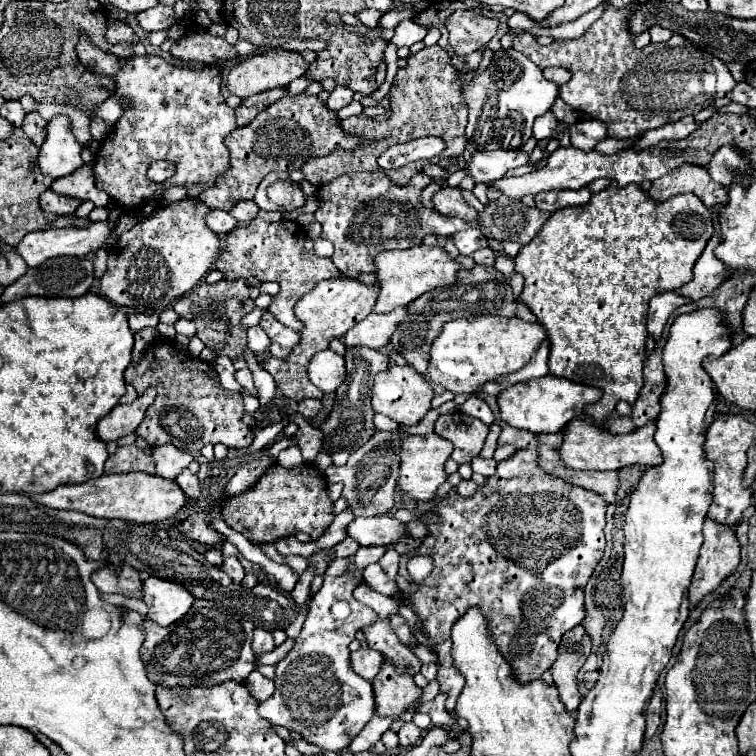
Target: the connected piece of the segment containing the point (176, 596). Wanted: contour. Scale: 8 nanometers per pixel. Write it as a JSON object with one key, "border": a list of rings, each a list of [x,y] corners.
{"border":[[[149,576],[143,582],[143,602],[149,606],[146,619],[159,626],[169,626],[175,620],[181,620],[189,612],[193,600],[191,592],[181,584],[157,576]]]}

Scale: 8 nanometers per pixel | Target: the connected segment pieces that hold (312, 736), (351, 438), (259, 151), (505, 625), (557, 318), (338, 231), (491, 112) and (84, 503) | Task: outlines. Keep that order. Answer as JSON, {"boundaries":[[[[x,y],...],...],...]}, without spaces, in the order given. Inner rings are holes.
{"boundaries":[[[[353,572],[339,578],[323,578],[321,590],[309,602],[309,616],[299,638],[295,640],[295,646],[275,666],[275,692],[259,704],[259,716],[263,716],[263,720],[293,730],[307,742],[331,752],[347,748],[375,714],[371,682],[357,676],[349,662],[349,644],[355,640],[357,630],[367,624],[375,624],[377,620],[375,610],[367,608],[353,596],[353,588],[361,582],[363,580],[353,576]],[[337,600],[349,600],[349,618],[335,620],[331,616],[329,610]]],[[[347,348],[345,350],[345,368],[347,368],[347,380],[341,384],[341,388],[335,392],[335,404],[329,414],[329,418],[321,424],[321,430],[325,434],[323,452],[327,452],[333,458],[335,466],[343,466],[351,452],[355,448],[361,448],[369,436],[373,434],[373,408],[367,398],[367,388],[373,384],[373,378],[377,372],[387,370],[389,356],[381,350],[371,348]]],[[[283,96],[281,100],[259,112],[251,124],[237,128],[227,136],[225,146],[231,152],[231,170],[219,176],[219,180],[215,180],[215,184],[207,188],[207,192],[201,192],[197,198],[209,208],[229,210],[235,206],[235,202],[253,198],[259,182],[273,170],[293,172],[301,170],[301,166],[309,158],[327,156],[337,148],[357,150],[363,140],[359,136],[345,134],[339,122],[341,120],[337,118],[337,114],[329,110],[317,96]]],[[[537,448],[519,450],[511,458],[497,464],[497,474],[491,476],[473,498],[463,498],[457,494],[441,498],[441,502],[433,508],[433,512],[441,516],[441,522],[429,526],[431,534],[413,554],[401,556],[399,574],[407,580],[407,560],[411,556],[425,554],[431,556],[435,564],[429,578],[419,582],[417,590],[409,596],[409,600],[403,602],[411,604],[415,614],[423,620],[427,636],[433,638],[433,650],[439,662],[437,682],[441,692],[447,694],[447,710],[455,708],[455,700],[465,684],[465,678],[455,668],[451,656],[451,626],[469,610],[469,606],[477,606],[489,620],[493,642],[503,658],[511,664],[513,676],[519,680],[519,684],[539,680],[541,674],[555,664],[561,636],[579,626],[585,618],[583,586],[591,578],[605,550],[605,502],[595,492],[571,486],[553,474],[541,472],[537,458]]],[[[611,182],[611,186],[607,190],[603,190],[599,194],[593,194],[589,204],[553,212],[551,218],[543,224],[541,232],[529,244],[525,244],[519,250],[519,254],[515,258],[515,272],[525,278],[525,288],[523,288],[521,300],[537,316],[539,324],[547,330],[547,336],[551,340],[551,354],[549,354],[548,360],[549,372],[559,376],[559,378],[567,378],[567,380],[587,384],[587,386],[595,386],[595,388],[603,390],[603,398],[599,402],[591,404],[587,408],[587,412],[585,412],[595,422],[603,422],[615,410],[619,400],[625,400],[629,404],[633,404],[637,400],[637,396],[639,396],[639,392],[643,388],[643,362],[645,362],[645,340],[647,340],[647,330],[645,330],[647,302],[657,294],[681,288],[683,284],[687,284],[693,278],[693,266],[695,266],[697,258],[701,256],[703,248],[707,246],[707,242],[711,240],[711,236],[713,236],[711,210],[695,194],[679,194],[679,196],[673,196],[673,198],[669,198],[665,202],[655,202],[637,184],[627,184],[627,188],[619,188],[615,182]]],[[[355,172],[319,186],[319,208],[315,216],[317,222],[321,222],[321,238],[335,246],[333,262],[343,276],[357,278],[359,274],[371,274],[375,270],[373,258],[383,250],[407,250],[421,244],[427,234],[453,236],[455,232],[471,226],[421,204],[421,190],[429,182],[431,178],[423,172],[415,174],[405,186],[397,186],[385,172]]],[[[509,48],[497,50],[485,72],[473,76],[461,90],[469,106],[467,140],[477,150],[511,150],[521,148],[533,136],[533,122],[551,110],[559,96],[559,84],[543,78],[539,66],[527,56]]],[[[143,472],[131,474],[103,474],[99,478],[87,480],[83,484],[67,484],[59,486],[45,494],[33,494],[35,502],[59,508],[59,510],[77,510],[97,518],[121,518],[133,520],[135,524],[157,524],[173,518],[187,502],[183,490],[177,486],[175,480],[167,480],[161,476],[151,476]]]]}

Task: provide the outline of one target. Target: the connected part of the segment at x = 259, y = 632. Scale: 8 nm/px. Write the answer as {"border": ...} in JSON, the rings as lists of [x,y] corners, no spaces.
{"border":[[[255,628],[251,646],[253,652],[257,654],[257,656],[275,650],[275,642],[273,642],[271,632],[267,632],[267,630],[264,630],[263,628]]]}

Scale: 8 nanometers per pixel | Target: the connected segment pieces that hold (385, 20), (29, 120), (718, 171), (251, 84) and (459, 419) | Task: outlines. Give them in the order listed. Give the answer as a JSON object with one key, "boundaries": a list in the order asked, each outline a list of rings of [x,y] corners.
{"boundaries":[[[[393,8],[381,18],[381,28],[395,28],[403,18],[413,18],[415,10],[413,8]]],[[[31,112],[23,120],[23,132],[31,138],[35,146],[41,146],[47,136],[47,122],[37,112]]],[[[723,146],[719,152],[715,152],[715,156],[709,164],[709,174],[717,184],[729,186],[731,182],[735,182],[737,176],[751,176],[753,170],[751,170],[749,162],[745,158],[741,158],[741,154],[737,154],[729,146]]],[[[271,50],[263,54],[255,54],[251,58],[245,58],[243,62],[237,62],[231,66],[229,76],[227,76],[227,90],[239,98],[249,98],[253,94],[277,88],[277,86],[287,86],[295,78],[303,76],[307,72],[307,62],[299,52],[285,52],[285,50]]],[[[453,412],[439,416],[435,422],[435,432],[453,442],[453,456],[459,458],[459,464],[465,464],[481,452],[489,426],[469,414]]]]}

